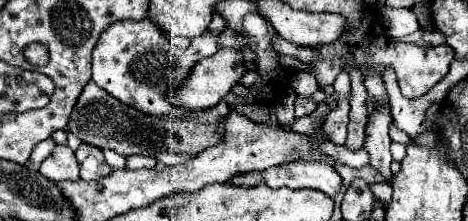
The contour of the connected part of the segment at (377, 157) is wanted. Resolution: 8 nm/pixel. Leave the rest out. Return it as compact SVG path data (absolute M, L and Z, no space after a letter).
M378 105L368 119L366 125L366 143L364 149L370 153L370 165L380 171L386 179L386 183L392 181L392 155L390 155L390 135L388 135L388 125L390 125L390 107Z

